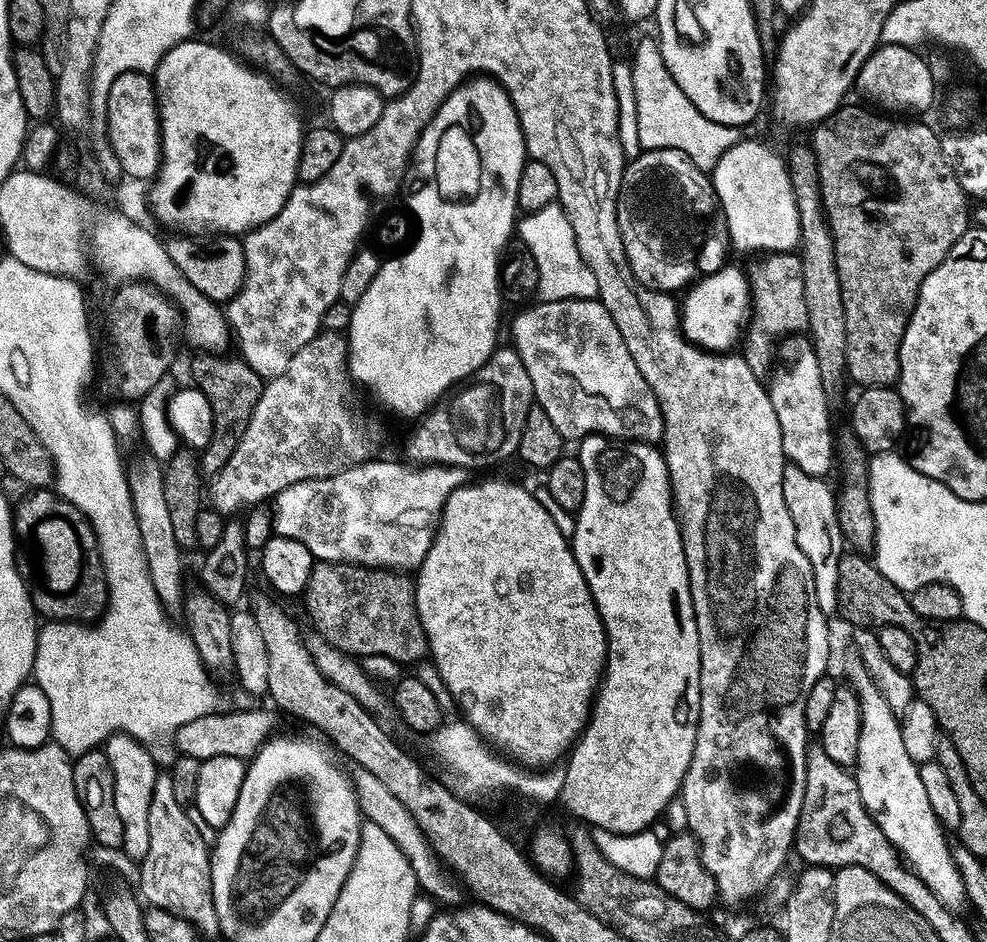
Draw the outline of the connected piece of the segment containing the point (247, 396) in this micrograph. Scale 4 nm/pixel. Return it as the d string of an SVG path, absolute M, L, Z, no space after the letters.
M198 352L190 362L191 383L206 395L211 406L212 434L210 442L201 451L198 458L201 473L208 478L216 475L218 470L226 466L231 454L237 449L250 416L264 385L263 377L258 375L242 358L216 352Z

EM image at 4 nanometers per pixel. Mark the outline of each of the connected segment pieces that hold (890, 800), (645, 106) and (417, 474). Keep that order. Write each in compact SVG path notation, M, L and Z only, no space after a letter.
M861 666L855 668L850 684L859 700L860 733L854 775L862 794L862 802L892 847L900 853L916 876L926 886L930 886L932 893L942 901L945 908L959 909L959 904L964 904L966 900L962 874L955 865L950 843L944 837L946 829L934 814L930 798L926 798L926 786L922 786L920 777L920 764L913 761L906 752L897 713L892 712L867 670Z
M655 39L638 41L636 53L630 56L630 63L637 94L638 142L641 149L673 148L691 158L694 166L710 170L720 161L722 154L726 154L728 148L740 143L740 128L731 128L706 118L694 106L694 102L690 102L686 94L682 94Z
M373 458L333 476L298 482L282 490L274 498L270 508L273 533L300 540L302 546L306 546L306 550L310 550L317 561L338 560L342 564L360 564L363 568L419 569L436 540L444 503L453 490L465 483L466 472L462 468L447 466L404 464L399 464L396 460Z

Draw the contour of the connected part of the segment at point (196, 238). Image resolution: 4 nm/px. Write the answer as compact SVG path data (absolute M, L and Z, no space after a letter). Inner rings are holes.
M172 234L166 240L172 262L187 282L219 306L227 305L240 292L246 276L244 242L236 234Z

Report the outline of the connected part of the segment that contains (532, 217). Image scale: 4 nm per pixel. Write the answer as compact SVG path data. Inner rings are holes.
M559 203L542 206L542 210L521 215L518 220L518 236L524 239L523 247L538 266L536 290L539 299L544 299L544 302L597 299L598 282L594 282L594 274L590 274L582 254L578 254L574 230Z

